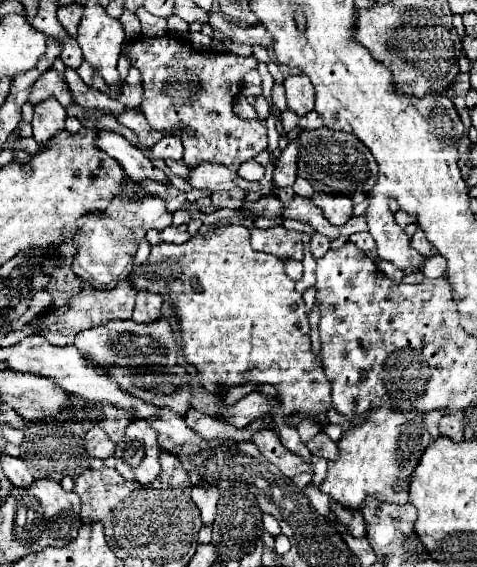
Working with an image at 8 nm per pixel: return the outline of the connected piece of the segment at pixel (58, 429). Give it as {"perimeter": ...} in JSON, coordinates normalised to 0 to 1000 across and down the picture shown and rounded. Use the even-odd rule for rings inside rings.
{"perimeter":[[[67,746],[55,753],[50,781],[42,785],[42,806],[59,820],[59,831],[71,845],[113,845],[130,848],[130,841],[159,841],[176,827],[189,824],[189,806],[180,802],[180,760],[172,746]]]}

